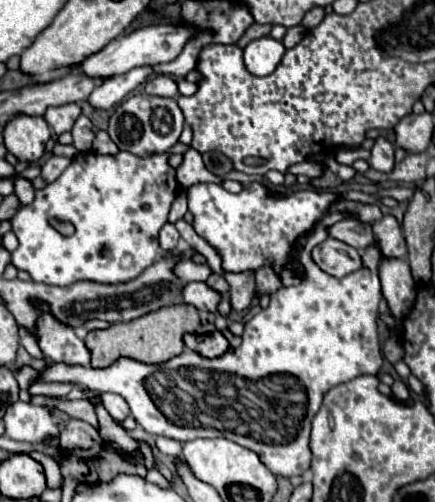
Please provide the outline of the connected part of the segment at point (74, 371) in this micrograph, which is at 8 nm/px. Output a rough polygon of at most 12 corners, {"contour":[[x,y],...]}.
{"contour":[[378,273],[270,295],[242,345],[38,383],[118,393],[152,435],[226,437],[310,469],[326,391],[382,367]]}

